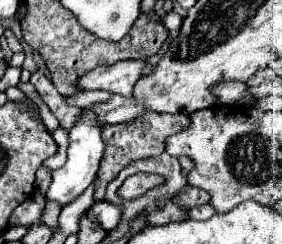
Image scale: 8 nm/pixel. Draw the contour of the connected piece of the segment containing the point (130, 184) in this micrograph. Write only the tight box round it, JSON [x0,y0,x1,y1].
[119,173,163,199]

